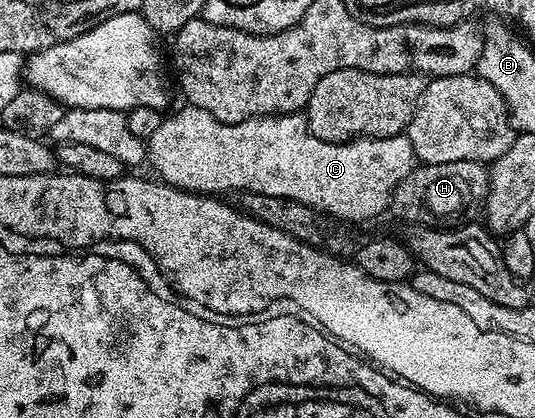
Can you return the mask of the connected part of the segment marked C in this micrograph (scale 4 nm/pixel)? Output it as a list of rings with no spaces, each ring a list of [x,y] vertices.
[[[184,105],[177,115],[169,114],[146,139],[146,159],[163,182],[184,191],[224,193],[220,191],[253,191],[270,197],[290,197],[310,205],[323,215],[337,221],[372,219],[389,210],[397,185],[412,171],[417,162],[407,134],[391,135],[385,139],[351,139],[348,143],[331,143],[314,137],[303,114],[259,115],[241,123],[218,121],[206,109]]]

